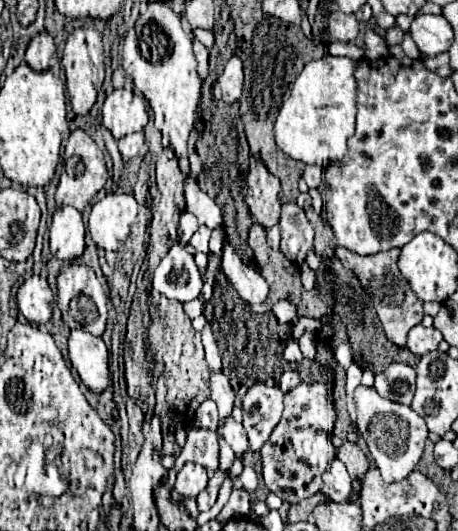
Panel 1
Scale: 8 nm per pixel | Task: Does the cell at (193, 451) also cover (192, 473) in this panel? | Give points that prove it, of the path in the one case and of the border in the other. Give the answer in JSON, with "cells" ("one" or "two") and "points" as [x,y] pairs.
{"cells":"two","points":[[196,499],[184,498],[184,496],[180,496],[176,492],[174,484],[176,483],[178,472],[188,462],[193,462],[204,466],[210,474]]}

